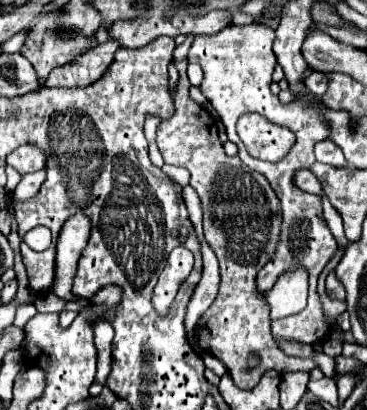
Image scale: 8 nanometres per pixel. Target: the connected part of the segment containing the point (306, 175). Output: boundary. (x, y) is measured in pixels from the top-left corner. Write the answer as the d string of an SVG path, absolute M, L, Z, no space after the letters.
M299 170L295 174L295 184L305 190L305 192L311 192L311 194L323 194L321 190L321 182L317 182L317 176L311 172L311 170Z

